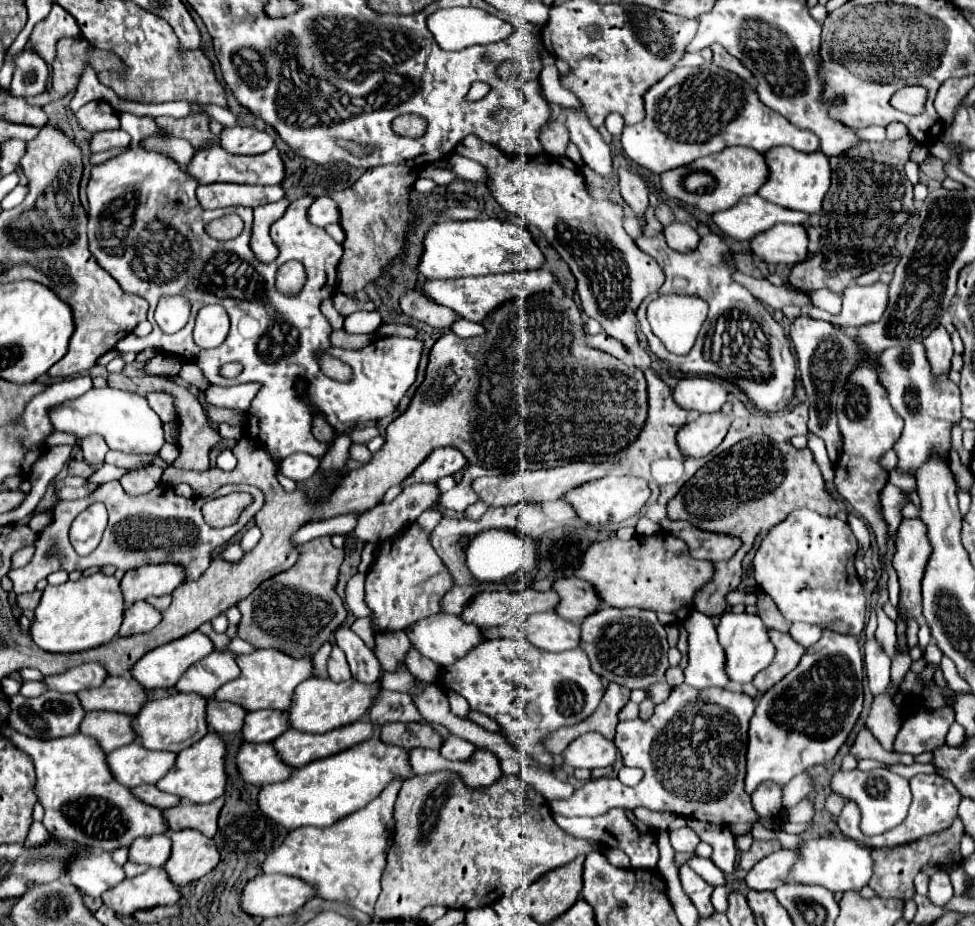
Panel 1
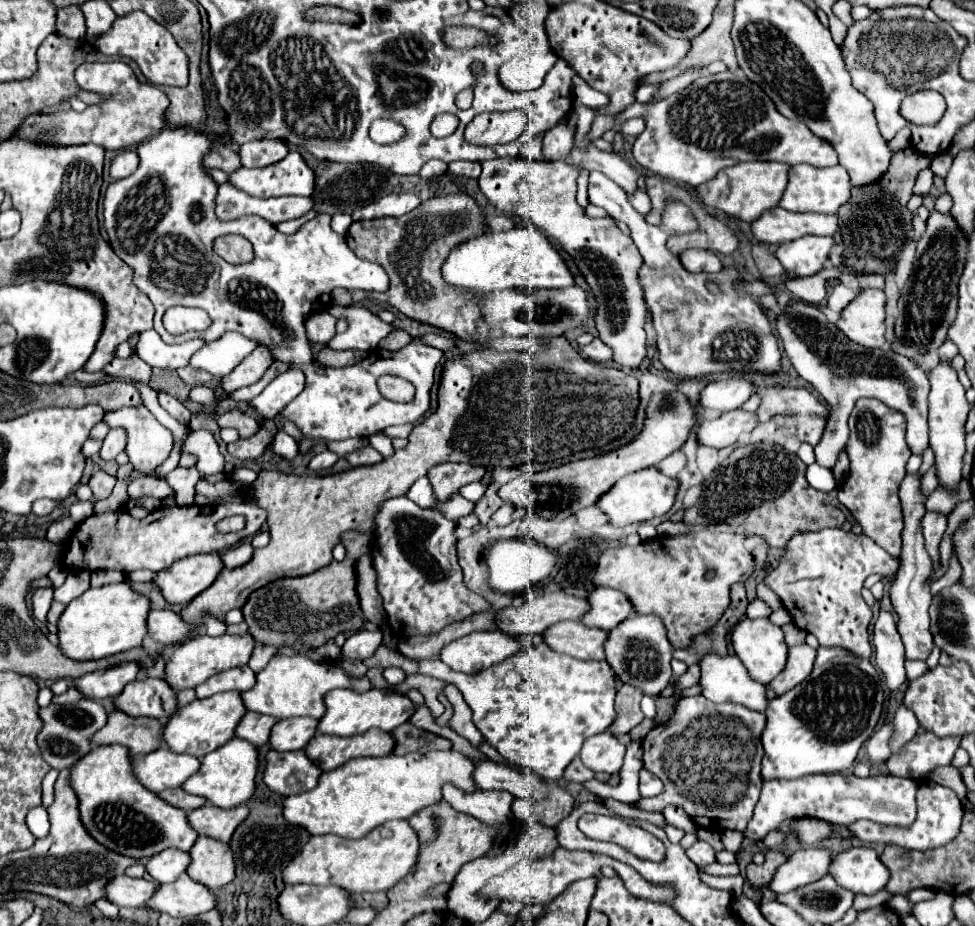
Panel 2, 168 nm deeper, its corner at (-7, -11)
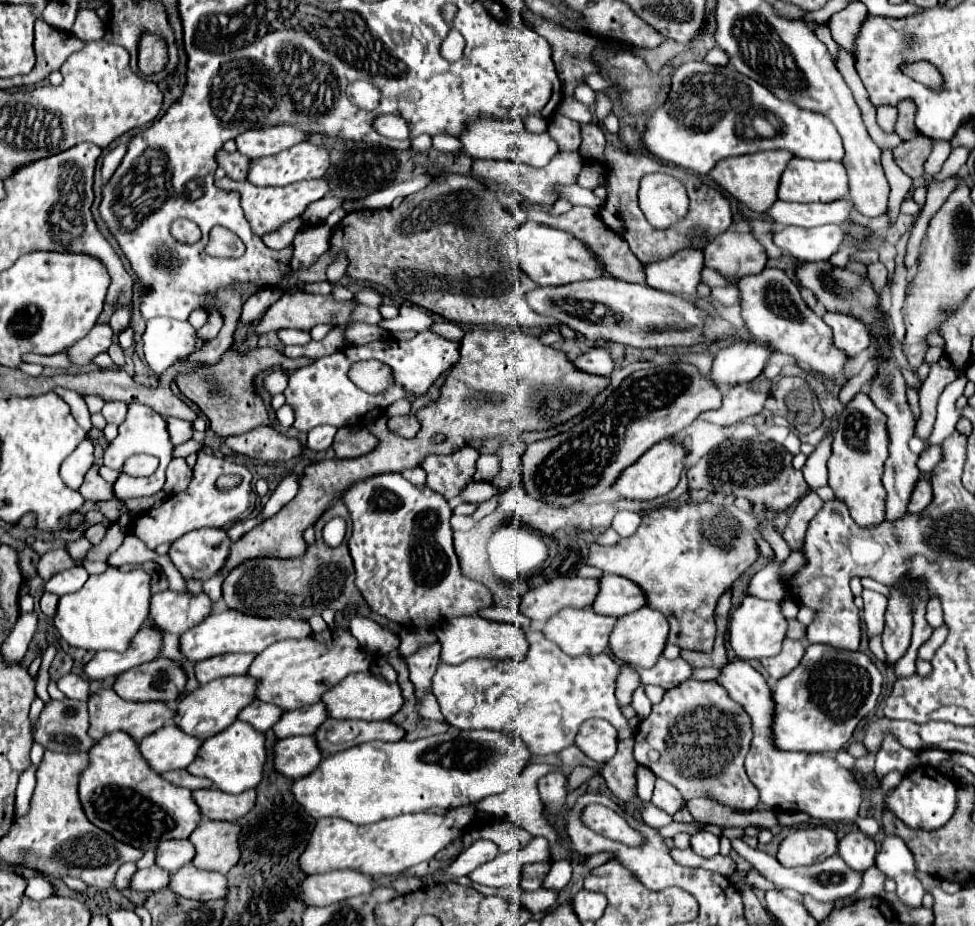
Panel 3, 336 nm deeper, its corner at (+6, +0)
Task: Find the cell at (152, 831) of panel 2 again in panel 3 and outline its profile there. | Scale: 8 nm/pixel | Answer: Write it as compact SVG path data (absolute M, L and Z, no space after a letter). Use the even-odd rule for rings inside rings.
M115 731L95 741L89 751L89 765L79 777L79 799L87 819L137 849L155 849L165 839L187 839L201 821L199 807L191 801L191 791L179 789L149 769L139 757L137 743L123 731Z

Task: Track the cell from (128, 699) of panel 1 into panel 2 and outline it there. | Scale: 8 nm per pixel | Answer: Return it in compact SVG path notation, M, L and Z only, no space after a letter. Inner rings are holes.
M144 678L130 682L120 696L114 698L118 710L130 716L170 718L178 710L176 690L162 678Z

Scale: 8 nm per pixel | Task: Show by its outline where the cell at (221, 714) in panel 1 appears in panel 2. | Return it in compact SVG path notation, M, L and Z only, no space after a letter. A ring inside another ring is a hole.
M248 712L238 728L236 728L236 736L248 740L254 746L264 746L268 742L270 730L278 720L272 716L264 716L264 714L256 714L256 712Z

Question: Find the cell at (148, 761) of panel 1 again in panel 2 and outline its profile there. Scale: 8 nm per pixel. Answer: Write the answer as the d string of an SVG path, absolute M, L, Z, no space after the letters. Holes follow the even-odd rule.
M166 746L134 760L136 778L156 794L166 788L182 786L184 780L198 772L198 768L200 760L196 756L176 754Z

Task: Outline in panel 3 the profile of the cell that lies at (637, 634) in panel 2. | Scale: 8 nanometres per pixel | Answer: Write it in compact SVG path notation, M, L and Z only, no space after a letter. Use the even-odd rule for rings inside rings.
M645 605L633 613L617 617L615 627L611 631L611 637L609 637L609 649L619 661L623 661L627 665L651 669L665 649L667 633L669 633L669 625L667 625L667 619L663 617L663 613Z

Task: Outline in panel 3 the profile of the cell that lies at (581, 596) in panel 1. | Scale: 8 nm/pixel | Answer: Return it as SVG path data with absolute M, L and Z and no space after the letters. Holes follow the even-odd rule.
M603 575L599 579L599 593L591 605L595 613L601 615L627 615L645 605L643 591L625 577L619 575Z

